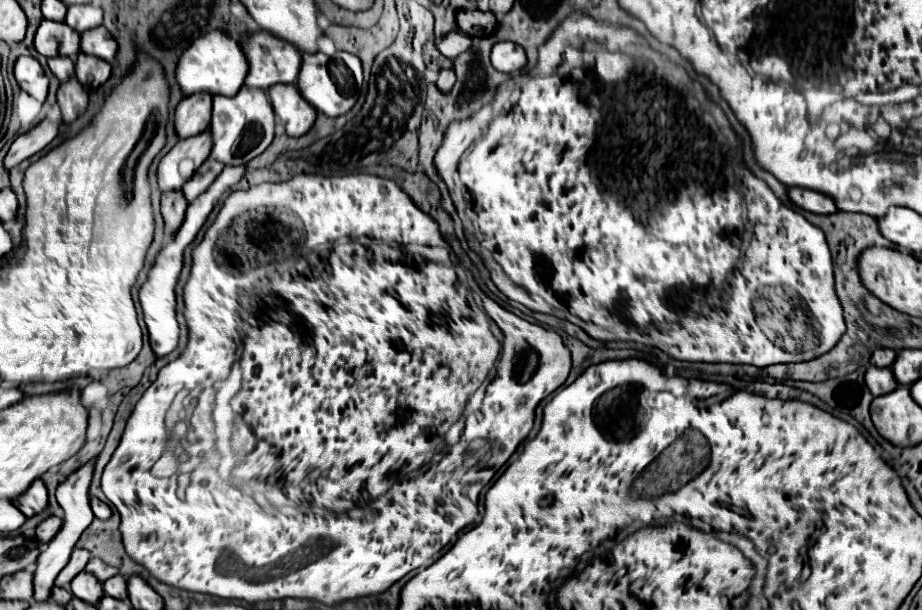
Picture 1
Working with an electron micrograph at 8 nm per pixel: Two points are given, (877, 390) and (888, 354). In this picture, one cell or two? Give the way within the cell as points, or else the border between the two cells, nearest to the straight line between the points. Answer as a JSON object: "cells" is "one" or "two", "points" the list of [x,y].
{"cells":"two","points":[[869,364],[879,366],[880,368],[891,367]]}

